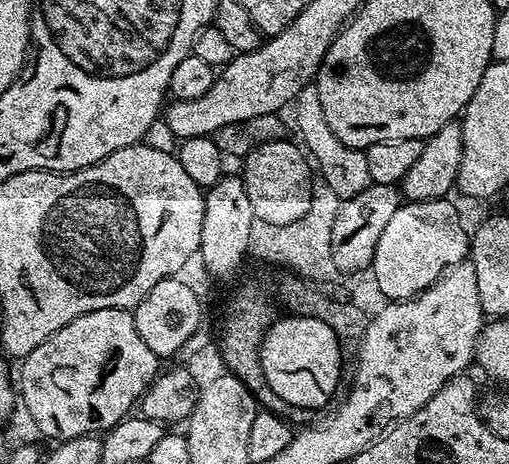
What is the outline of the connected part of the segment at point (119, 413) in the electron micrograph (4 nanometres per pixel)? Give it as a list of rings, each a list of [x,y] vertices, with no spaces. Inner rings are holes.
[[[106,308],[93,310],[73,318],[61,330],[57,330],[37,350],[22,357],[23,369],[17,372],[17,392],[21,397],[21,404],[27,407],[35,428],[43,436],[48,436],[51,442],[62,442],[106,434],[111,427],[119,424],[132,411],[131,408],[140,403],[147,387],[155,381],[161,372],[161,360],[145,346],[141,334],[137,334],[135,317],[126,308]]]

